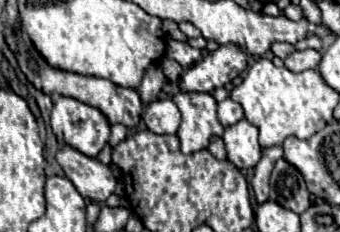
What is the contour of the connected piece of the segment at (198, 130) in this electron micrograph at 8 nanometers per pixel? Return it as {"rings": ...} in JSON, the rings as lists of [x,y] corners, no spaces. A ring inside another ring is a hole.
{"rings":[[[176,93],[174,103],[178,105],[182,113],[182,125],[178,129],[180,147],[184,153],[194,153],[198,149],[206,149],[206,141],[210,141],[212,135],[222,135],[222,123],[216,117],[216,99],[208,93]]]}

